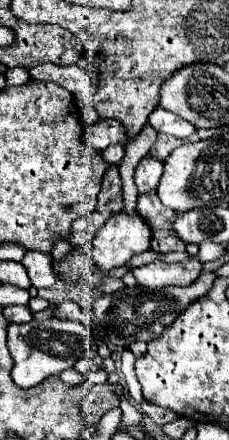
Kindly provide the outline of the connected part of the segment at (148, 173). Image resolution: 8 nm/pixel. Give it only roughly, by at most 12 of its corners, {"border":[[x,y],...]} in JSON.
{"border":[[145,155],[135,169],[139,193],[153,191],[163,161]]}

